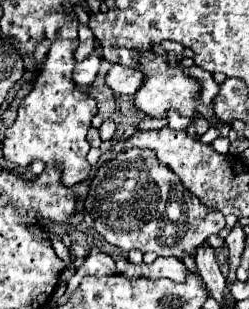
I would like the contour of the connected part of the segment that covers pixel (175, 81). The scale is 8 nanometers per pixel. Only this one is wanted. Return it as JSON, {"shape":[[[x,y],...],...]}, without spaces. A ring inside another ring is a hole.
{"shape":[[[145,52],[139,56],[137,68],[145,74],[145,82],[135,94],[135,104],[141,112],[145,112],[151,118],[167,118],[169,110],[175,110],[187,116],[189,120],[197,116],[197,96],[201,92],[201,82],[197,78],[181,72],[175,66],[169,66],[169,60],[165,56],[151,54],[151,52]]]}

